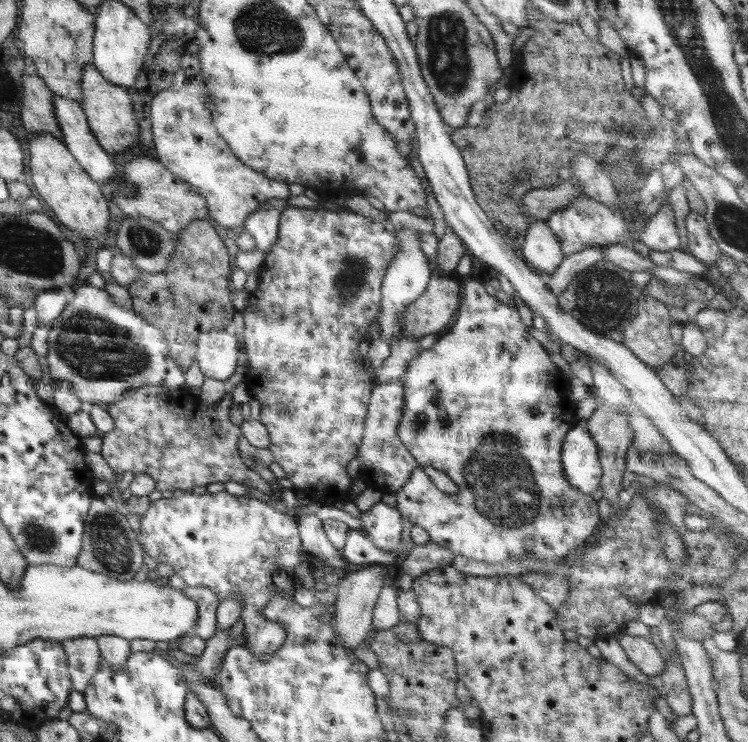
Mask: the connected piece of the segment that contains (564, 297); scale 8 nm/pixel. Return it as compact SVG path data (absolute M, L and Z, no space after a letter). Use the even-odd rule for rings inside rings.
M600 259L574 277L557 296L559 307L596 334L623 343L624 329L637 313L637 298L630 294L635 285L631 273L607 259Z

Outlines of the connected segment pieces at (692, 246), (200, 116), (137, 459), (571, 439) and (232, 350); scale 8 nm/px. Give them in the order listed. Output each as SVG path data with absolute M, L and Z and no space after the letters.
M690 212L686 216L687 248L694 258L708 265L713 271L717 258L722 254L720 247L711 237L702 213Z
M200 74L182 86L158 92L152 98L152 135L157 159L174 175L191 184L208 204L209 217L227 229L240 230L246 218L270 198L290 197L285 182L264 176L238 160L210 120L208 92Z
M146 385L127 390L120 400L107 404L107 411L114 419L114 430L103 435L100 454L114 473L149 474L155 480L155 490L161 493L165 490L174 491L176 488L188 491L195 486L208 486L212 482L225 483L234 480L244 486L248 484L257 488L264 494L278 495L279 489L275 485L250 470L240 458L237 442L241 437L241 429L228 417L232 403L232 396L227 393L223 400L216 402L214 406L204 405L201 398L187 387L166 390L163 386Z
M575 424L562 445L563 475L576 490L587 495L599 493L602 476L597 444L583 424Z
M212 329L197 338L195 362L205 377L227 382L236 370L238 339L226 329Z

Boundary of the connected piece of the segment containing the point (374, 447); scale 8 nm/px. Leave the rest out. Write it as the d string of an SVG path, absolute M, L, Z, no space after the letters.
M400 376L382 384L374 384L371 390L363 437L357 452L361 462L357 477L364 479L367 488L395 492L408 482L412 471L417 467L416 459L397 435L404 408L404 381L404 376Z

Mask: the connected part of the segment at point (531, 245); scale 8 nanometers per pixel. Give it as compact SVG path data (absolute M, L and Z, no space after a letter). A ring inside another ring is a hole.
M544 220L527 228L522 250L526 262L543 276L551 275L565 259L561 242Z

